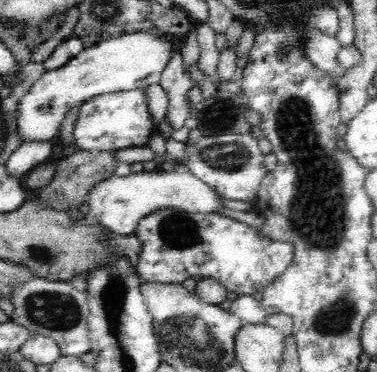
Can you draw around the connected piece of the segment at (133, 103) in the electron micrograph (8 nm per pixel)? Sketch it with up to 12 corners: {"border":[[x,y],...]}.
{"border":[[144,88],[92,96],[80,106],[76,150],[148,143]]}

